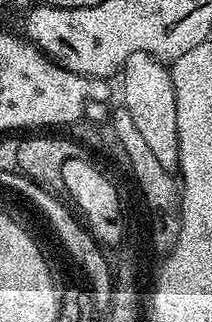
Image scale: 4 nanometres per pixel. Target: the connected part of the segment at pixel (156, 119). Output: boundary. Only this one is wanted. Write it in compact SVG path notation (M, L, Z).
M136 51L130 57L126 57L122 68L123 75L123 107L130 113L139 135L154 152L154 158L162 161L166 170L175 172L179 168L180 158L178 157L178 109L171 70L153 55Z

